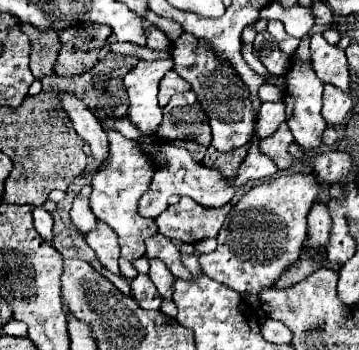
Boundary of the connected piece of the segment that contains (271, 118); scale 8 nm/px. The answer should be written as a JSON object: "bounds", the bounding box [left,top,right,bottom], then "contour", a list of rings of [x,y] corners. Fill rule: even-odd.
{"bounds":[256,96,286,138],"contour":[[[282,96],[276,102],[264,102],[258,114],[258,126],[256,132],[260,138],[264,138],[264,134],[270,134],[270,130],[276,130],[276,126],[280,122],[284,122],[284,112],[286,112],[286,98]]]}

